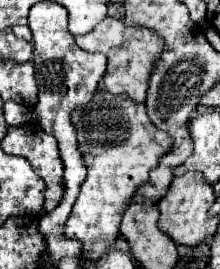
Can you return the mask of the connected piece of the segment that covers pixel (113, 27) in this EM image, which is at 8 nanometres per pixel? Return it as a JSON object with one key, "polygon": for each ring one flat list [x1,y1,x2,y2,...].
{"polygon":[[105,18,101,24,95,26,93,32,89,32,85,36,77,36,75,42,85,52,101,52,107,56,109,64,107,64,103,82,111,94,129,94,135,102,139,102,139,104,145,102,153,64,163,50,163,42,153,30,139,28,139,26,131,28,131,26,125,26,121,20]]}

